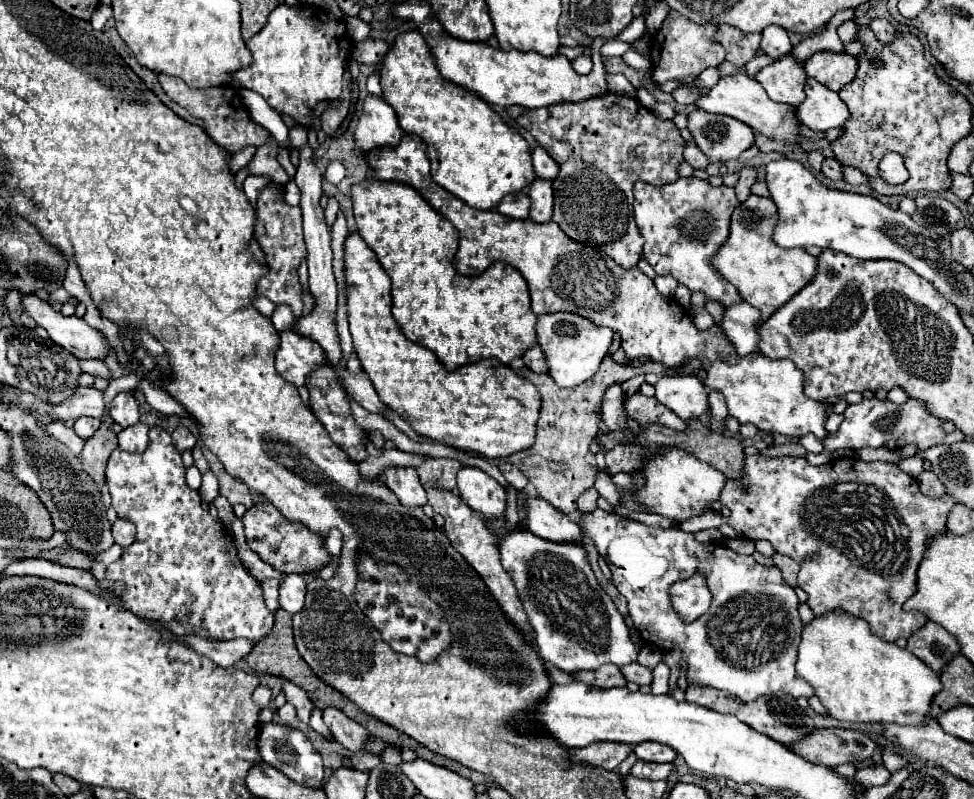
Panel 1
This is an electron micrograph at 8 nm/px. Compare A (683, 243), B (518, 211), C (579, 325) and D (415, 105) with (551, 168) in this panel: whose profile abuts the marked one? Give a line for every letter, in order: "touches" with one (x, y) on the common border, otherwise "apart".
A: apart
B: apart
C: apart
D: touches (535, 170)

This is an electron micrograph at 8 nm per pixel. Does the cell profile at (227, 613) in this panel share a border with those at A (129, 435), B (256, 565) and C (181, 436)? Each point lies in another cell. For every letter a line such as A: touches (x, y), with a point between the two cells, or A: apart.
A: touches (137, 452)
B: touches (239, 556)
C: touches (173, 442)

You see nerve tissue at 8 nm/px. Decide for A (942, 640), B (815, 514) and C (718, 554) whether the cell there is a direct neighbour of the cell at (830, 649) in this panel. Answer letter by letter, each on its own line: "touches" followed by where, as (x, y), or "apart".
A: touches (921, 661)
B: touches (857, 617)
C: touches (796, 661)

